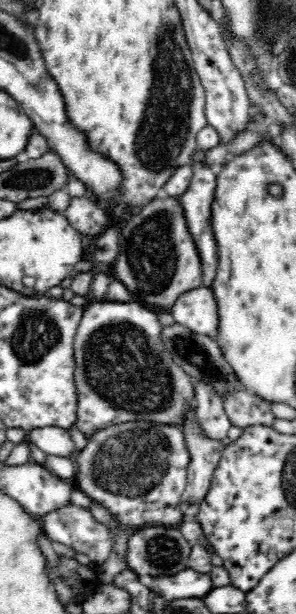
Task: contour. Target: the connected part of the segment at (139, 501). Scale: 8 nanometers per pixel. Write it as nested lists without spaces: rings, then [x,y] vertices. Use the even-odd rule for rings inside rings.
[[[136,420],[108,426],[88,437],[87,445],[76,451],[73,462],[76,467],[76,475],[72,481],[75,487],[93,501],[106,507],[116,521],[128,529],[137,530],[143,527],[176,529],[183,523],[184,515],[180,501],[187,484],[190,454],[183,431],[178,425]]]

